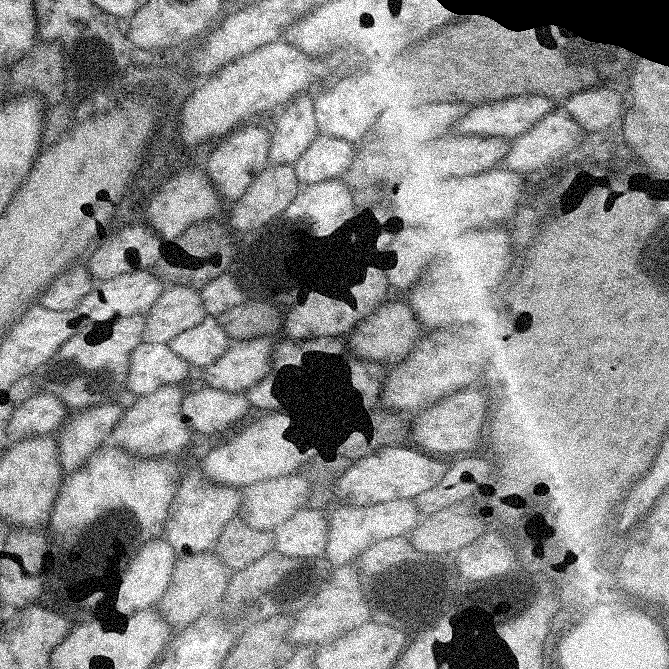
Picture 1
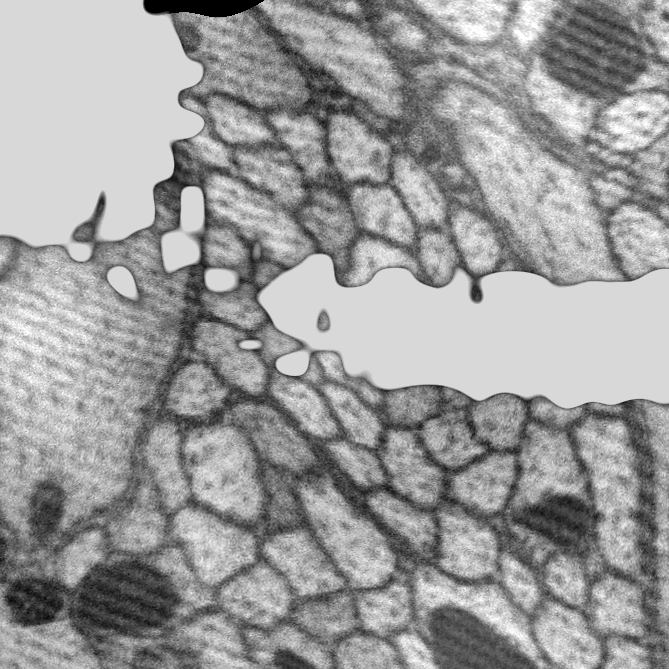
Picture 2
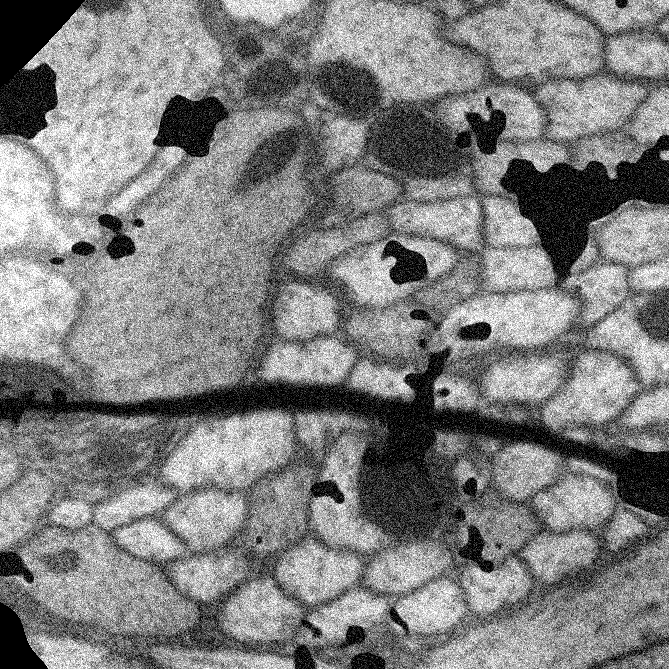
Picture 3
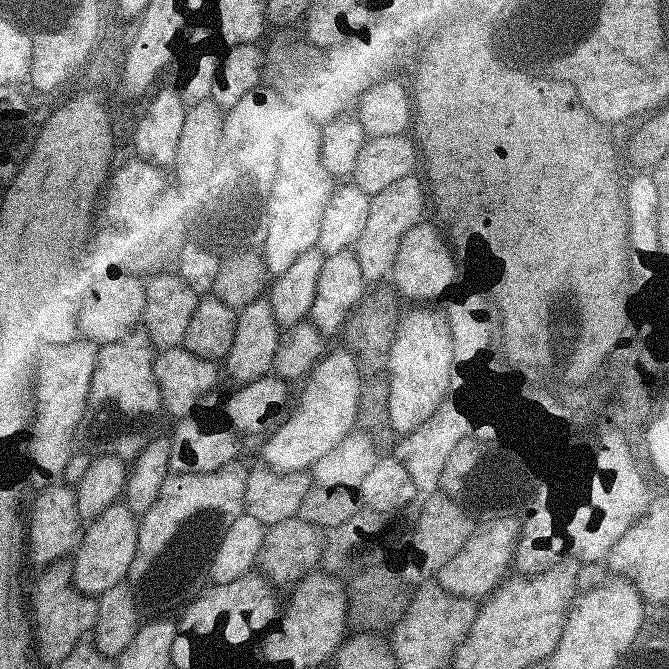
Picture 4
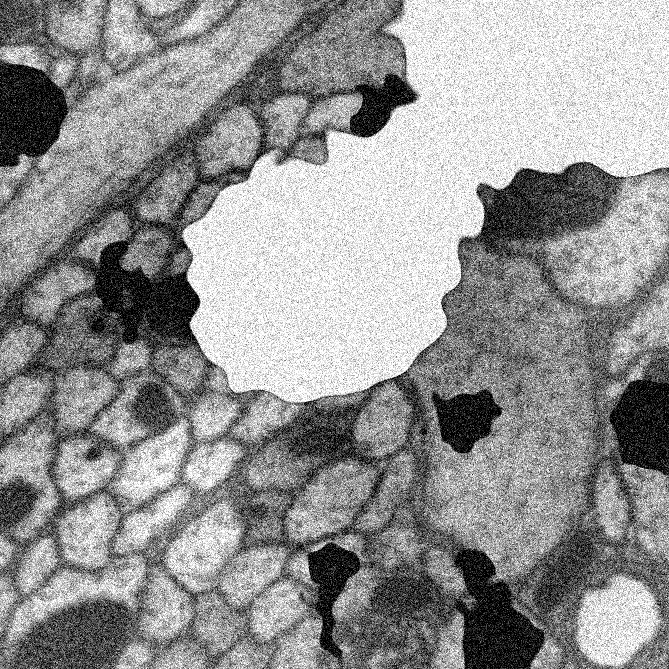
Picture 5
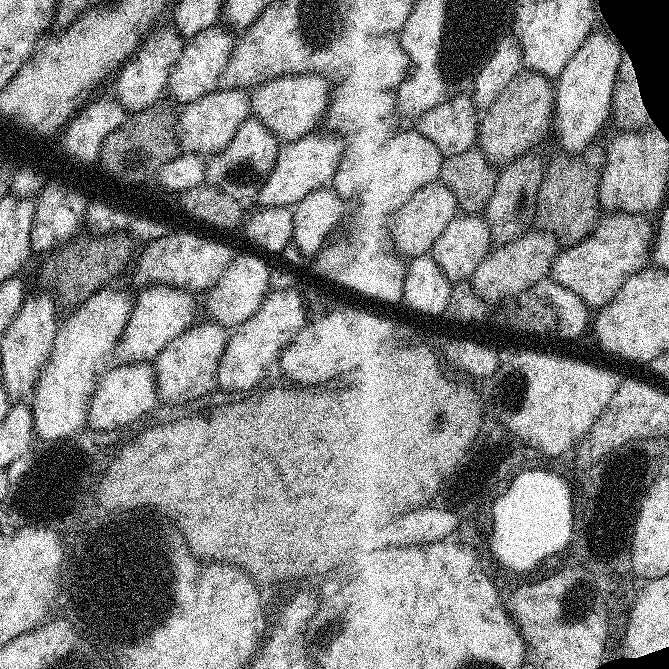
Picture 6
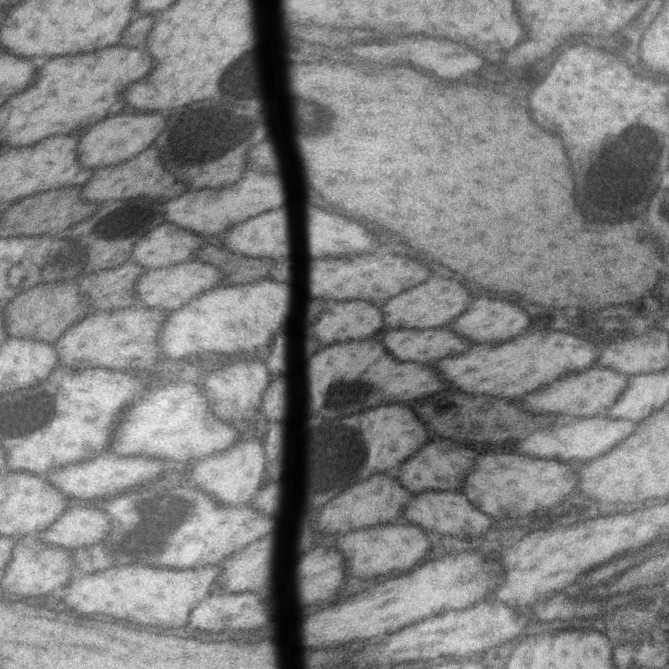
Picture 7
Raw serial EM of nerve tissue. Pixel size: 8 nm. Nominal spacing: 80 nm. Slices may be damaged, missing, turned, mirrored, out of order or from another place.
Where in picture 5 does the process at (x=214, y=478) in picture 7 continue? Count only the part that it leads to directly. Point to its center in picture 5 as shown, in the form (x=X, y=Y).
(x=85, y=464)

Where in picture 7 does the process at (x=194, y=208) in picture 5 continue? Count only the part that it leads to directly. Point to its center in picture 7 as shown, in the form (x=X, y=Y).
(x=442, y=465)

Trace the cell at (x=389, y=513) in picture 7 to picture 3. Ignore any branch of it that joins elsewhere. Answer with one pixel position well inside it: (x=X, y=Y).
(x=395, y=571)

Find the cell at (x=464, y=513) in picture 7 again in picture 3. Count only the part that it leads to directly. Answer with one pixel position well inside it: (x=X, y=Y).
(x=355, y=613)

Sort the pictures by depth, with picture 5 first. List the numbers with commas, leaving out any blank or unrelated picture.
5, 6, 2, 3, 4, 1, 7

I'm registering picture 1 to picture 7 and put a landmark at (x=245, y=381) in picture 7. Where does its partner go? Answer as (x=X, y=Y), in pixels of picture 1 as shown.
(x=231, y=404)

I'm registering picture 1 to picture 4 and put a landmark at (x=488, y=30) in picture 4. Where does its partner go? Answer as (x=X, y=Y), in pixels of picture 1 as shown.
(x=635, y=232)

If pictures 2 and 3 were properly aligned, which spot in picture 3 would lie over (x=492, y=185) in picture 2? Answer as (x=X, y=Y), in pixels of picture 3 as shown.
(x=419, y=665)

